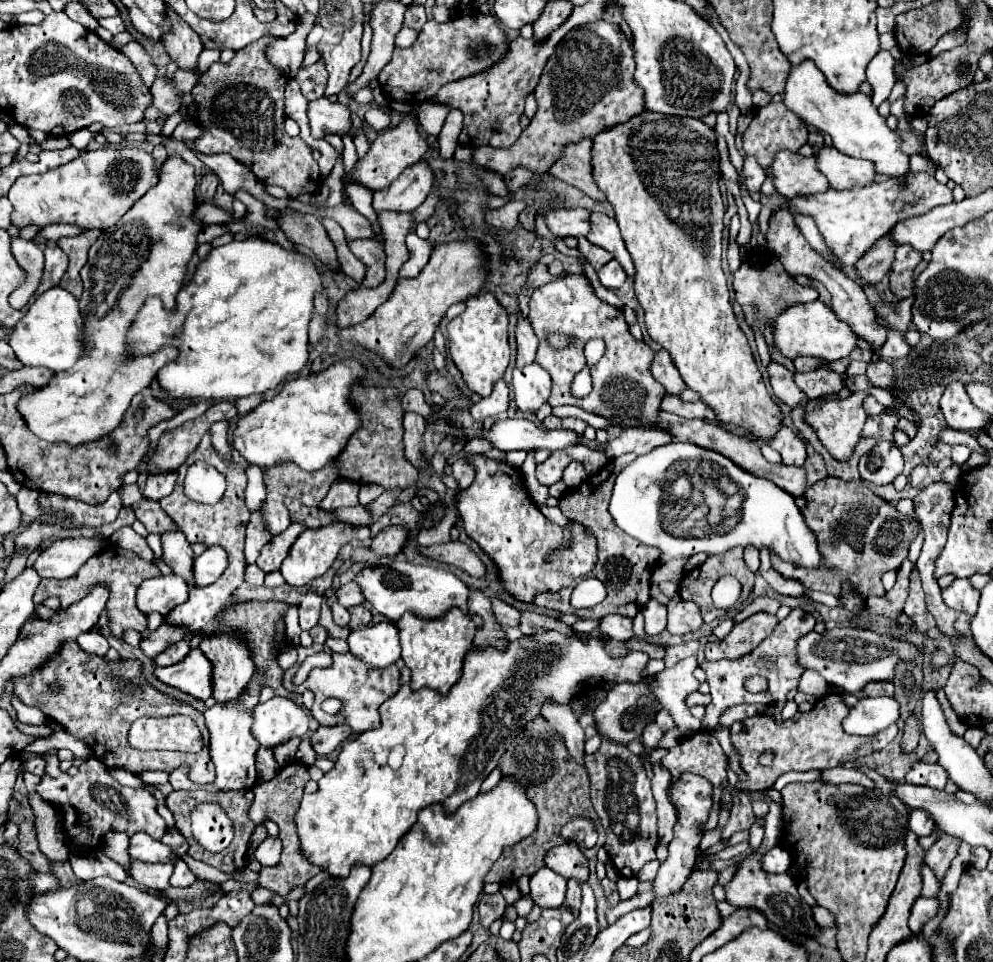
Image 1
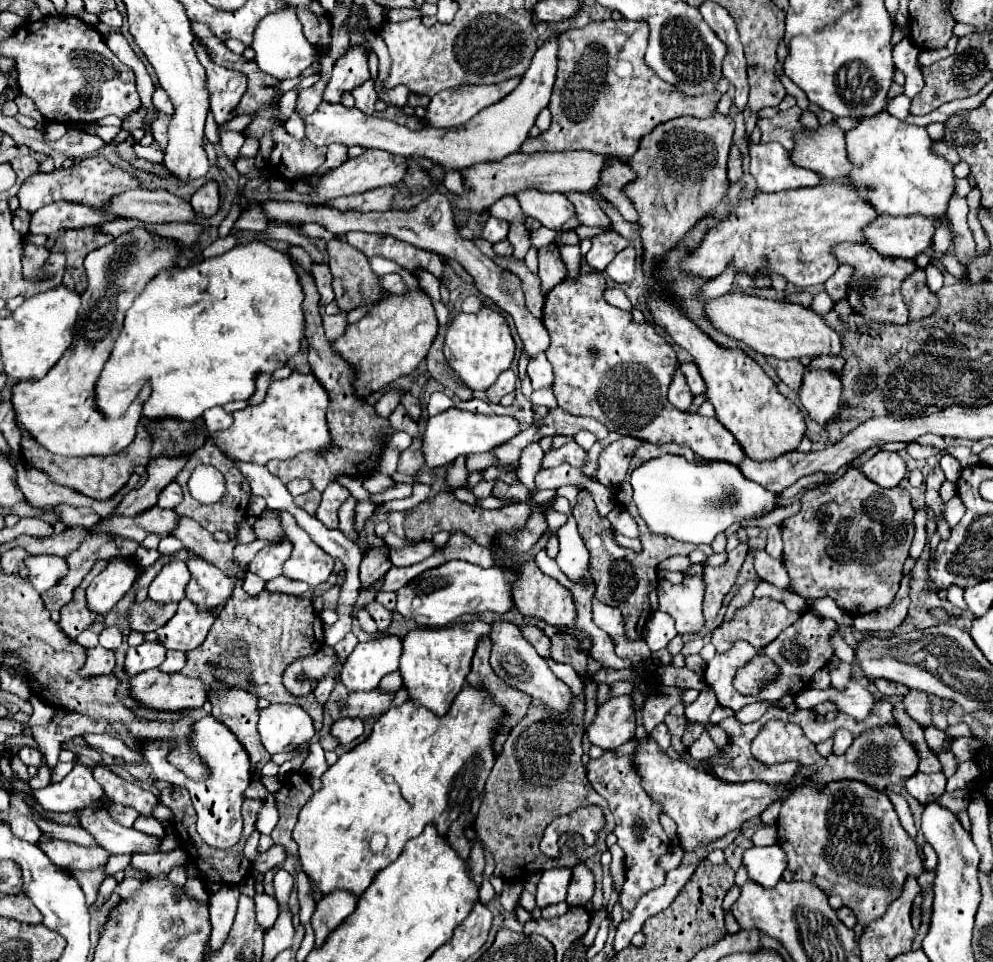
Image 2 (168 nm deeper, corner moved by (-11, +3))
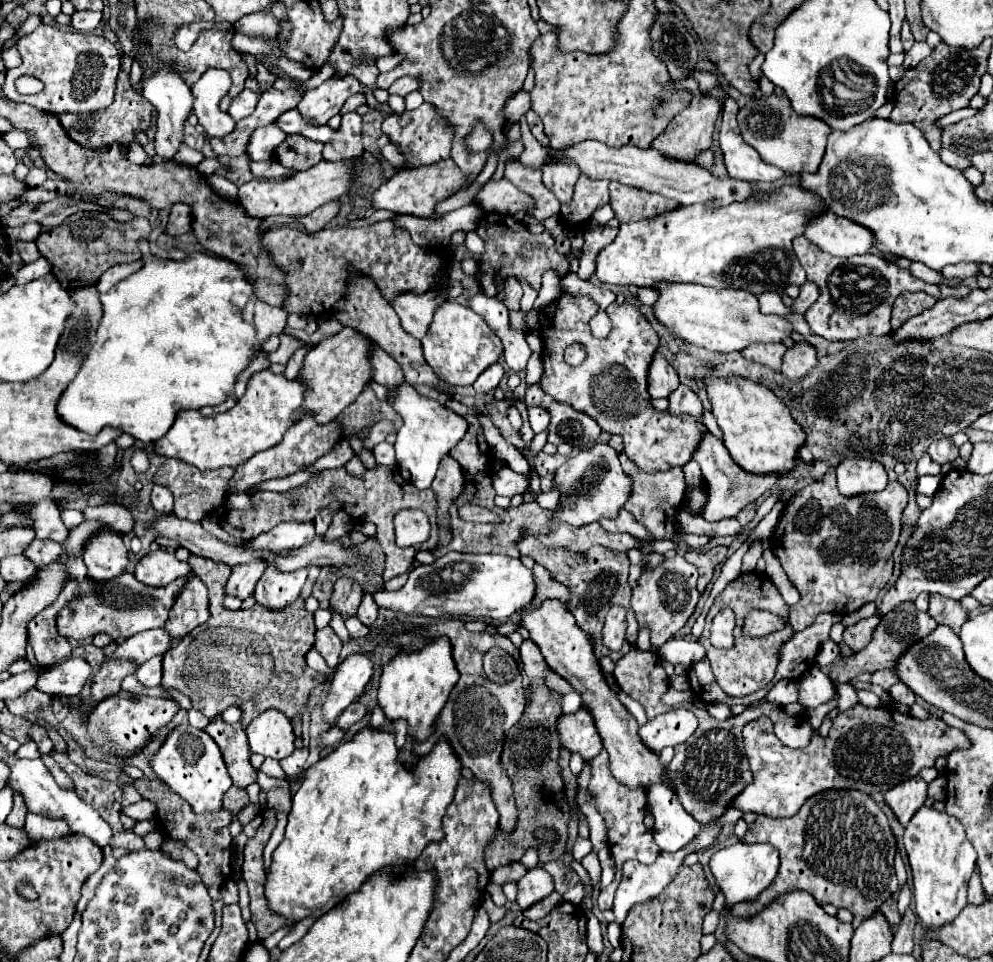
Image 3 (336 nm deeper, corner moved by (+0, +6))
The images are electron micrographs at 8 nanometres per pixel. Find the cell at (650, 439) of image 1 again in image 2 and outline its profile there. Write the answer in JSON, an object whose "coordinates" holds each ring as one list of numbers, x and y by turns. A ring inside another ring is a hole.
{"coordinates":[[622,435,618,441,608,445,598,459,598,473,596,479,610,487,610,491,616,491,616,487,622,483,626,477,632,453,642,445,642,439,632,439,628,435]]}

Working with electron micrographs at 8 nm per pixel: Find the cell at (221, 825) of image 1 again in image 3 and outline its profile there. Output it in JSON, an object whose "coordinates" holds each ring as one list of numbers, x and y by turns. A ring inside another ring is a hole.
{"coordinates":[[183,724,175,728,159,752,151,760,153,770,159,780,163,780,175,794,179,794,183,800,187,800,193,808,193,812,217,812,221,810,221,798,231,786,231,778,227,774,225,762,221,758,221,752,215,742,211,742,211,736,205,730,193,728,189,724]]}

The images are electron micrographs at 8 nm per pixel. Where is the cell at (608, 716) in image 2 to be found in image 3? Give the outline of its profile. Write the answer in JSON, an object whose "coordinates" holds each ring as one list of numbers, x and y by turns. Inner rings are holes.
{"coordinates":[[581,708,571,716,561,716,557,720,557,732,561,746,571,754,579,754,585,762,595,758,603,748,593,718,585,708]]}

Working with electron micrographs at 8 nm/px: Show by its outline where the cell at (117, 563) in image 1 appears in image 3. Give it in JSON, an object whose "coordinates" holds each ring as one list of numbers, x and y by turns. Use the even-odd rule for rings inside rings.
{"coordinates":[[75,582,71,584,65,584,63,592,57,596,57,600,45,608,41,614,37,614,29,624,27,624,27,640,33,648,33,654,35,654,35,660,39,662,39,666,47,668,47,666,53,666,61,660,65,660,69,654,71,654,71,646,67,640,63,640,59,634,57,634,57,628,55,628,55,616,57,612,73,598,73,596,79,596,79,588]]}

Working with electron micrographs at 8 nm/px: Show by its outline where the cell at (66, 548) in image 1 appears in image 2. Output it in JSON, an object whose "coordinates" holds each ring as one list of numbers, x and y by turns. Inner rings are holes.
{"coordinates":[[58,555,26,557,24,563,30,569,28,579,40,595,44,595,44,591,52,589,68,573,68,565,64,563,64,557,58,557]]}

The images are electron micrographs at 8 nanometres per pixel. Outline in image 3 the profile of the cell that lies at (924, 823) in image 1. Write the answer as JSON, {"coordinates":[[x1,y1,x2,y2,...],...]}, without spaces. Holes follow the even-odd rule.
{"coordinates":[[921,806,905,826,903,848,913,872,915,912,923,926,941,928,967,906,967,884,975,870,977,852,971,848,959,820,945,812,937,812,931,806]]}

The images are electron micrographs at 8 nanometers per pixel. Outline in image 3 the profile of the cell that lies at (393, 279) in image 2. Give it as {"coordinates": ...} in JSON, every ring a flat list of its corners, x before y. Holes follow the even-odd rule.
{"coordinates":[[425,292,425,294,401,294,393,308,399,314,401,326,413,337,421,340,427,333,437,304,445,302,445,292]]}

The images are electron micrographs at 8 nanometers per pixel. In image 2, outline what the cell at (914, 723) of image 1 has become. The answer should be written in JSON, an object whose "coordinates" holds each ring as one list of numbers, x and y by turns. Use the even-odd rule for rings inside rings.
{"coordinates":[[910,691,904,699,902,699,906,713,920,725,920,727,928,727,932,723,932,711,930,711,930,703,926,693,922,691]]}

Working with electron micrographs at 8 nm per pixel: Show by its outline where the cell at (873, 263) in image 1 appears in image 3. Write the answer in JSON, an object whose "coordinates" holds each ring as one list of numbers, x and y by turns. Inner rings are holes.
{"coordinates":[[805,282,805,284,801,286,801,292,799,292,797,300,795,300,793,306,791,306,793,314,805,314,805,310,807,310,817,298,819,298,819,290,817,290,817,286,811,284,811,282]]}

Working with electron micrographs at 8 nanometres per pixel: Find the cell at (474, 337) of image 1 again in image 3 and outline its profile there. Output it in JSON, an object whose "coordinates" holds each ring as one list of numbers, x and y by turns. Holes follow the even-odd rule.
{"coordinates":[[443,302,437,306,429,324,429,332,421,344,425,362,433,368,439,380,451,386,473,384,477,376,501,356,501,342,487,326,487,322,469,306,461,306,457,302]]}

